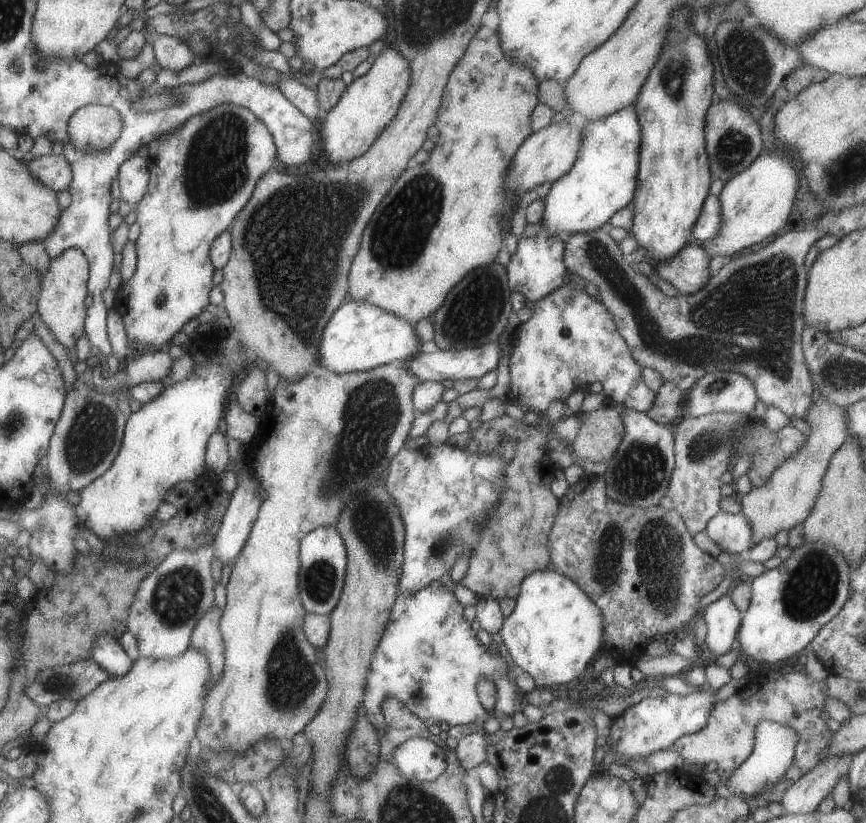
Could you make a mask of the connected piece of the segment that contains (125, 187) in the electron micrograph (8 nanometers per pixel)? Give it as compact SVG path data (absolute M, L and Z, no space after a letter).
M135 155L126 160L119 169L121 199L129 205L136 205L148 192L150 172L147 158Z

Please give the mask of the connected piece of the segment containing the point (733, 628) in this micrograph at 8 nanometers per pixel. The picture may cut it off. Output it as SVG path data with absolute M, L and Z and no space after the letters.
M728 594L712 602L703 613L707 627L703 649L707 648L718 658L728 653L736 643L743 616Z

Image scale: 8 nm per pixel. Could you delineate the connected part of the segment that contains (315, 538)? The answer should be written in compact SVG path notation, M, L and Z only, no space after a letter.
M320 526L310 530L300 543L299 594L307 612L330 615L340 601L348 565L347 551L339 532L332 526Z

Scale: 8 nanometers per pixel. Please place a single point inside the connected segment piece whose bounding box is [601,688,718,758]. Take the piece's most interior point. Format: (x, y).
(653, 724)

